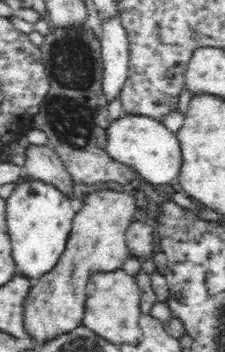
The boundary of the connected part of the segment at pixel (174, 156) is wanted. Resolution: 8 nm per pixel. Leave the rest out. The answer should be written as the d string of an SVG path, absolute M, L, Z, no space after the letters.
M127 114L109 124L106 136L109 156L122 165L135 168L149 186L162 186L177 181L182 166L181 144L175 133L153 117Z

